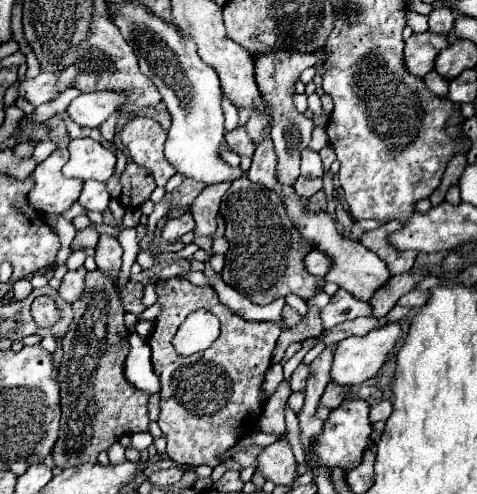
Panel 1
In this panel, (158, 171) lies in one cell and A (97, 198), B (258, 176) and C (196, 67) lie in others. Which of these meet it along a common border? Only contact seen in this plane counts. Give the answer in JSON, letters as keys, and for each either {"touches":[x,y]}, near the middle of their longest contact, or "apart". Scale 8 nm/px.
{"A":"apart","B":"apart","C":{"touches":[164,153]}}

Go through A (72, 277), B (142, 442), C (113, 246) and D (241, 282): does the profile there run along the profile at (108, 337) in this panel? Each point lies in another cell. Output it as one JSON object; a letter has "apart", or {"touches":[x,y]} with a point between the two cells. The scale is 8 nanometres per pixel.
{"A":{"touches":[83,288]},"B":{"touches":[138,432]},"C":{"touches":[107,274]},"D":"apart"}

